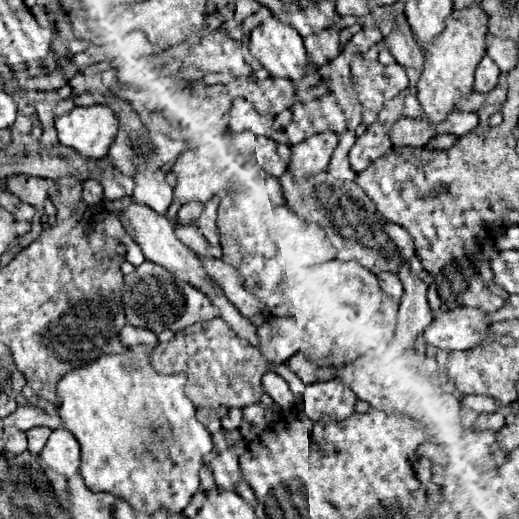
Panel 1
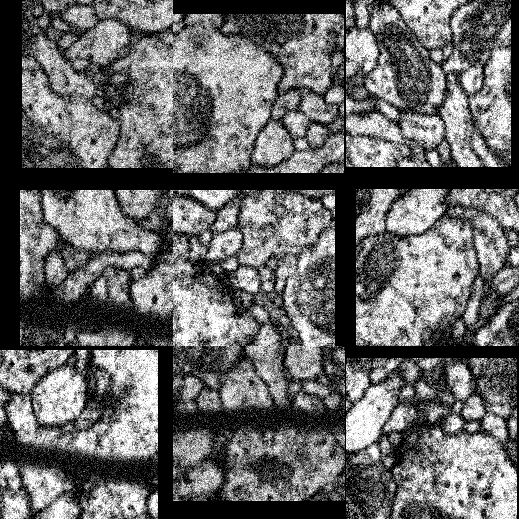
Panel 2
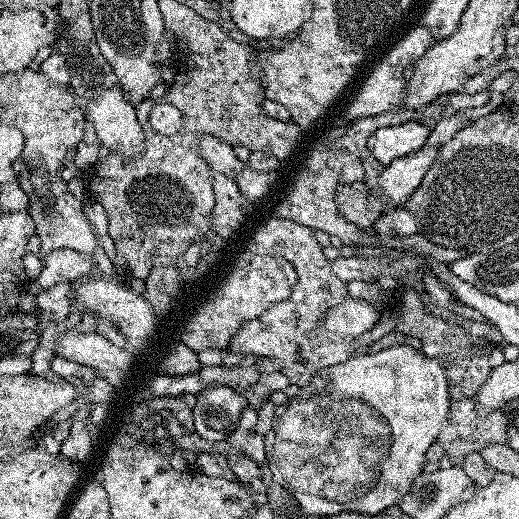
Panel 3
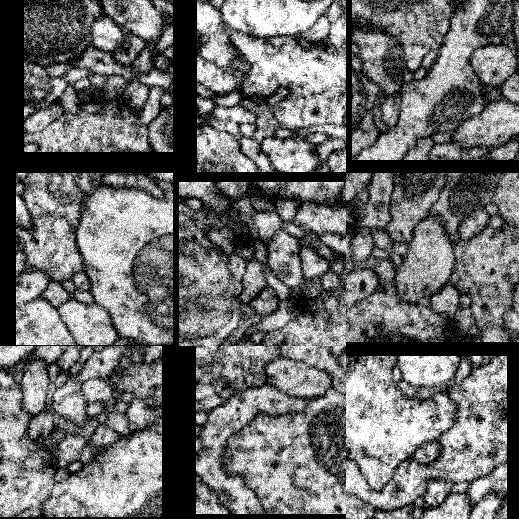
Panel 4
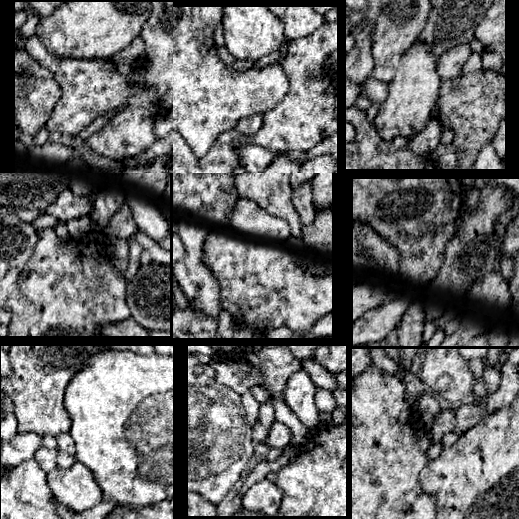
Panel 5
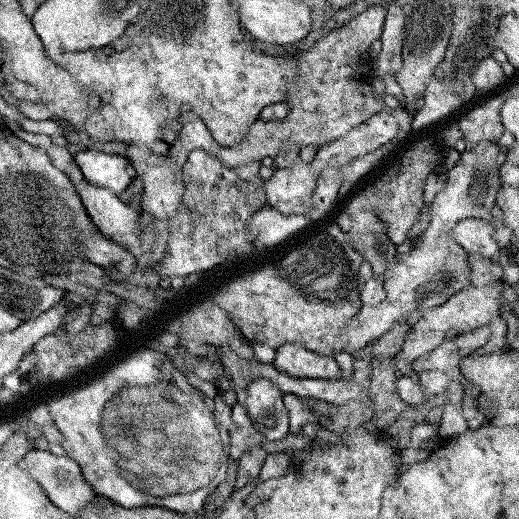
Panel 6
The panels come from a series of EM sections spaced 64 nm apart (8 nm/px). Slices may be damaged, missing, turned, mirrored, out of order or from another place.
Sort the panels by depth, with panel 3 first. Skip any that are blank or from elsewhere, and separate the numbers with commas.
3, 6, 4, 5, 2, 1

